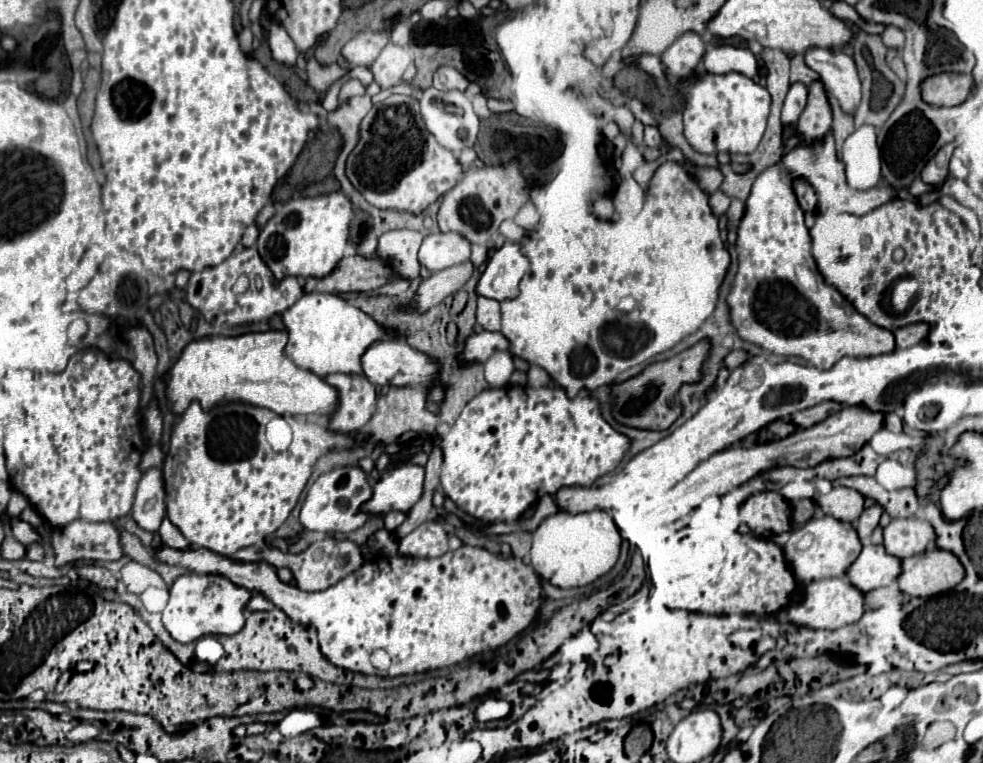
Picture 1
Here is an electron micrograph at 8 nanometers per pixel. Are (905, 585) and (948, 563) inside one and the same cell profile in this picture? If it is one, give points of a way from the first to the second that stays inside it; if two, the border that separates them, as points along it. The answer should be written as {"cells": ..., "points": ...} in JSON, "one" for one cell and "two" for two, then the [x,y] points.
{"cells":"one","points":[[926,574]]}

